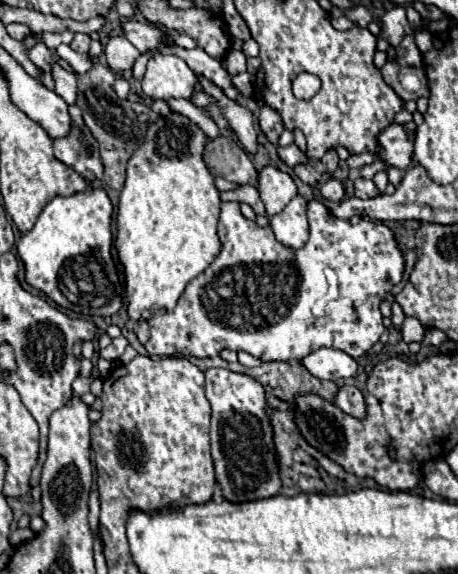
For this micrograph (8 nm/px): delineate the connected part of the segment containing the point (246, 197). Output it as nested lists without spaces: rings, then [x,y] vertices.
[[[237,186],[235,190],[221,192],[221,200],[223,200],[223,202],[229,202],[229,200],[247,202],[257,214],[265,214],[265,206],[263,206],[263,202],[261,202],[261,196],[259,196],[257,188],[253,188],[253,186]]]

